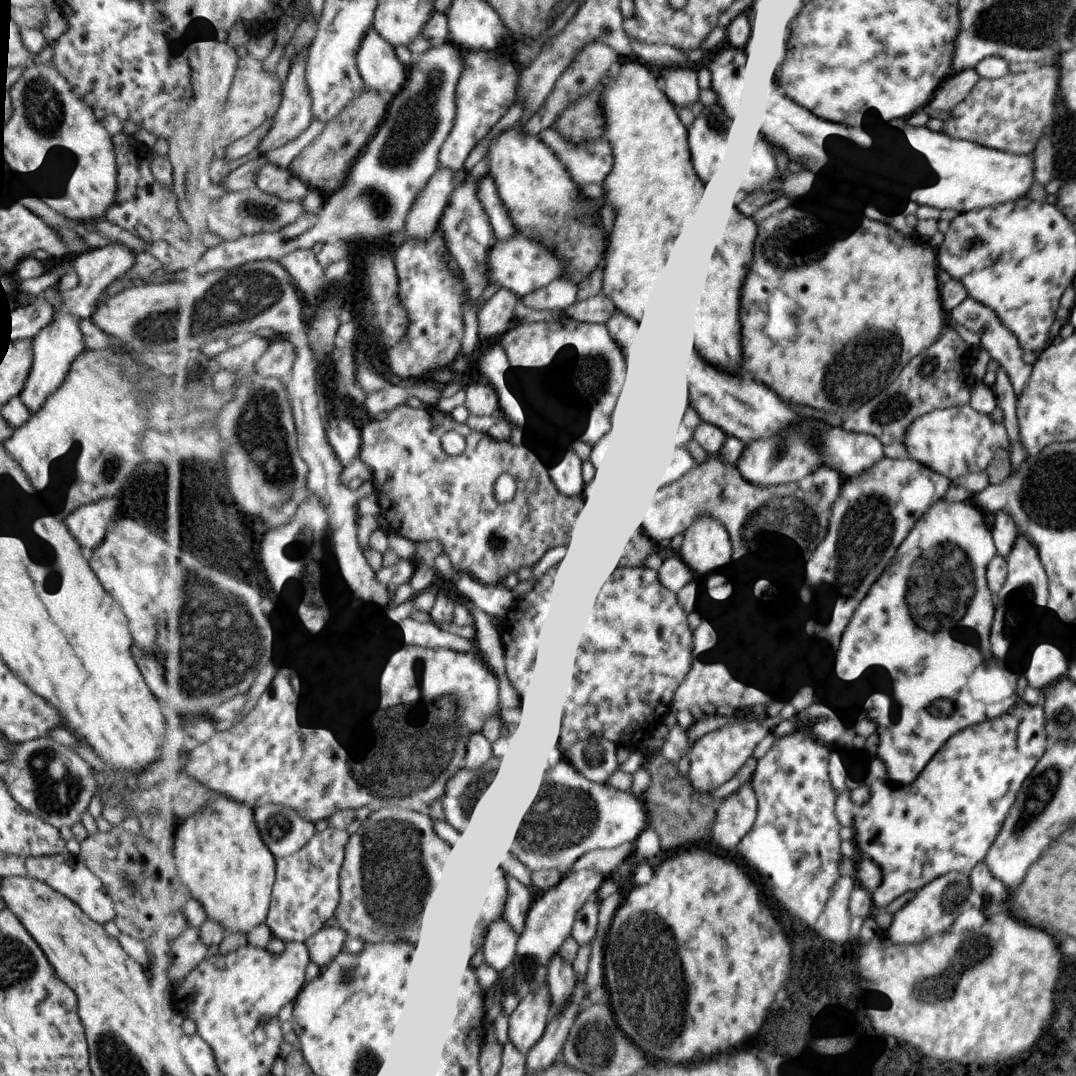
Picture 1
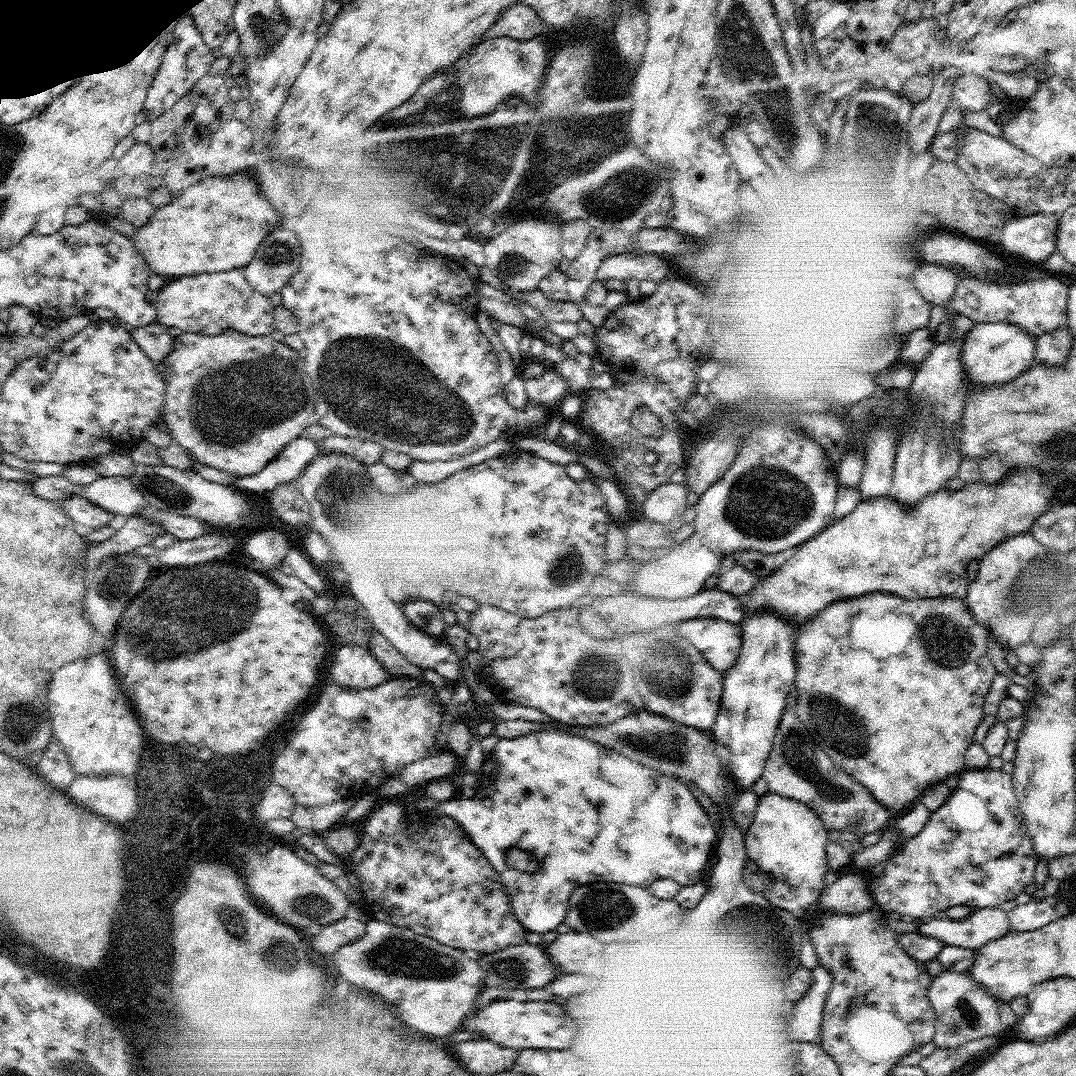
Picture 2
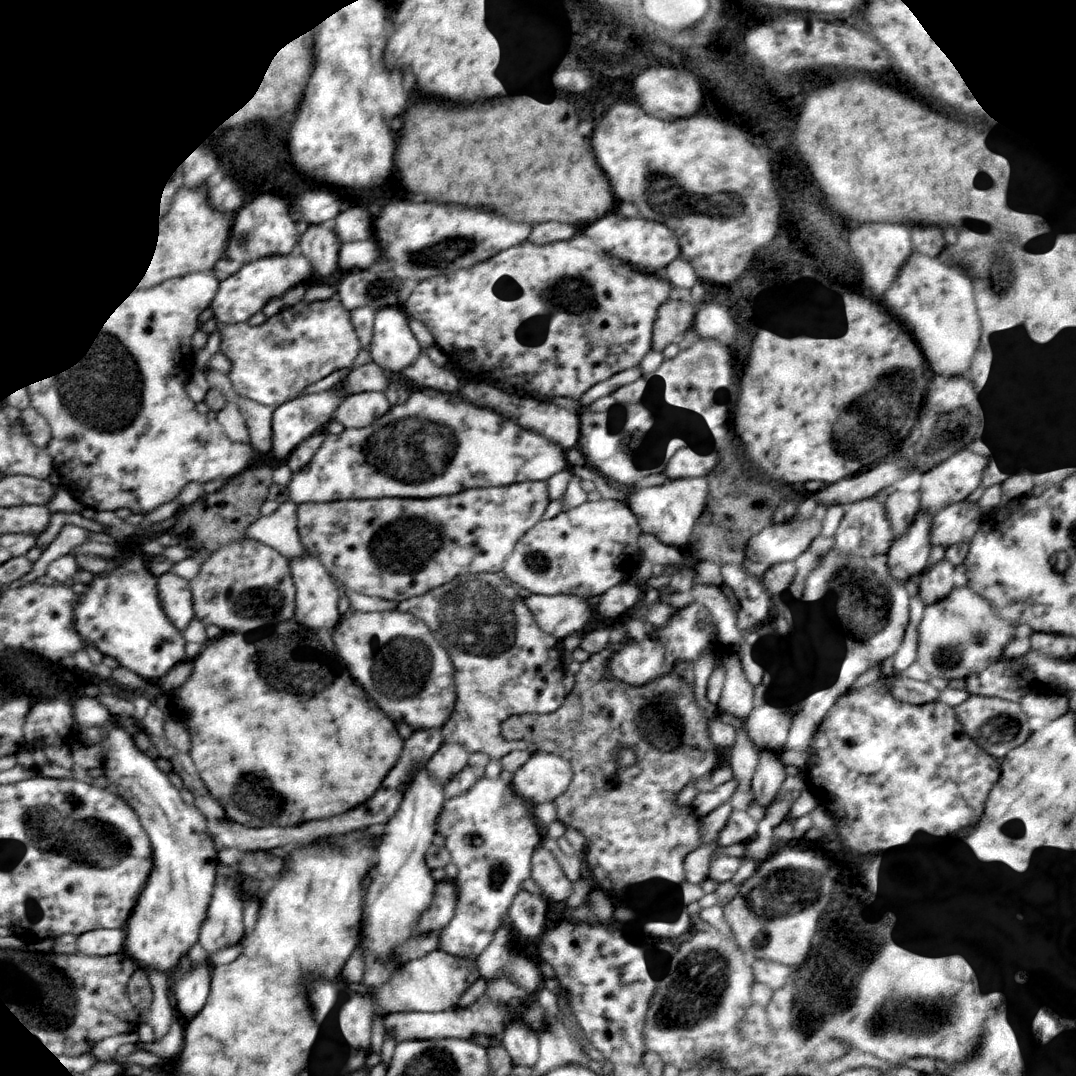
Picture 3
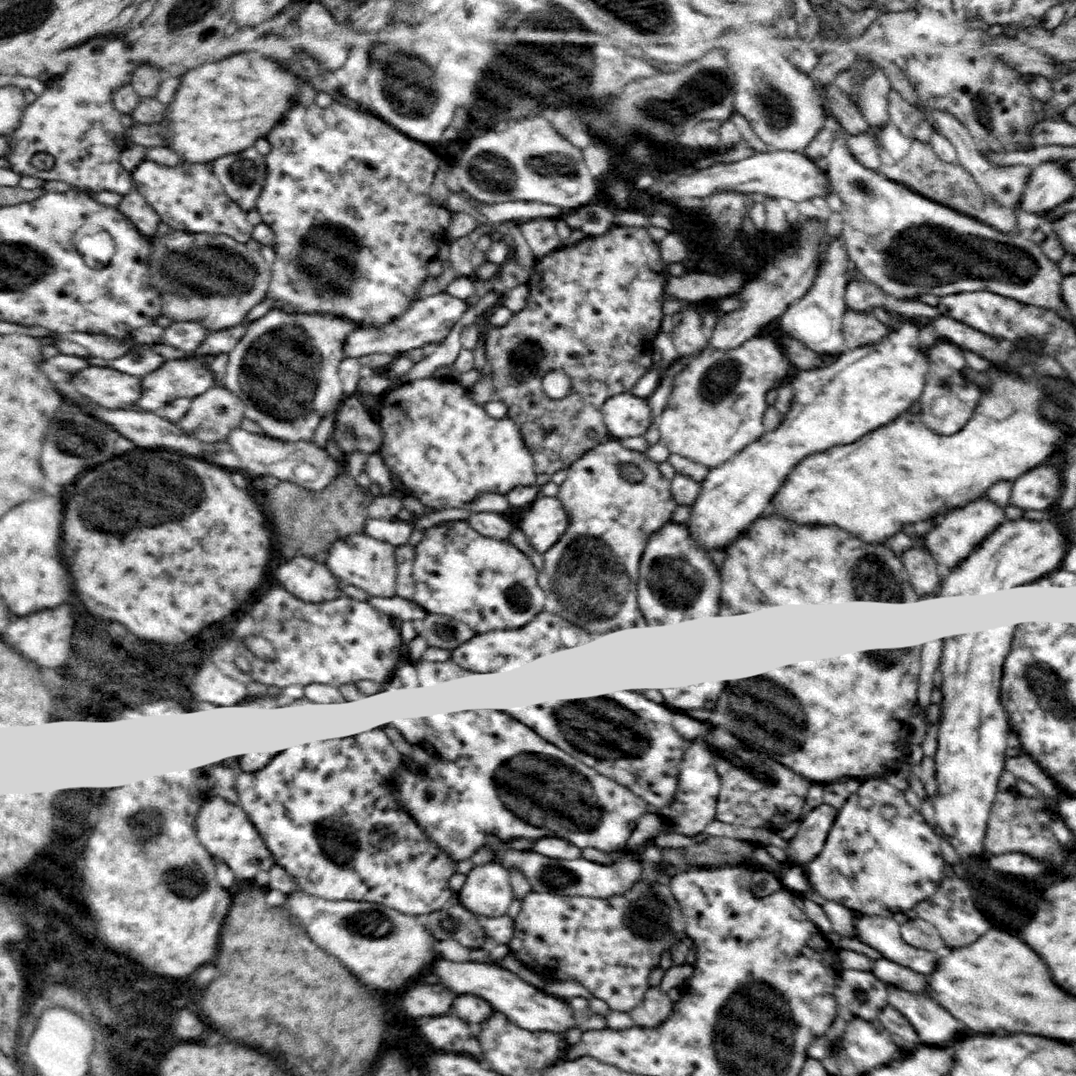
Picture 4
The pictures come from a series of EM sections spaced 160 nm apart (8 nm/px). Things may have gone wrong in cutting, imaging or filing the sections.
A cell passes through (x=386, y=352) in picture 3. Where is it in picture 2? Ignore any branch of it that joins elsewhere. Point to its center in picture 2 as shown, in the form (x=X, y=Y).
(x=576, y=953)

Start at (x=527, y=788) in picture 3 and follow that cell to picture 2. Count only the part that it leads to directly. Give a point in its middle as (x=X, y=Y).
(x=668, y=503)

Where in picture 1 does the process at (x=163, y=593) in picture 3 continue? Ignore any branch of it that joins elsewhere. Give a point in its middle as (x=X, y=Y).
(x=994, y=336)

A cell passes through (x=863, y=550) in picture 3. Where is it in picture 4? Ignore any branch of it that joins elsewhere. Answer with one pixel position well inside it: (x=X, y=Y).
(x=213, y=416)

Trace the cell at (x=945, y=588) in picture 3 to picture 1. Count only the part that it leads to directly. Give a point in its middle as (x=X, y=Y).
(x=499, y=952)

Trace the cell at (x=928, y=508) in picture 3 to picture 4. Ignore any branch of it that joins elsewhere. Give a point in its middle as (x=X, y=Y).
(x=106, y=388)

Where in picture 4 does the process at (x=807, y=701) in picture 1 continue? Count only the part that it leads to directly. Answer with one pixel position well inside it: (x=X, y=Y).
(x=440, y=633)

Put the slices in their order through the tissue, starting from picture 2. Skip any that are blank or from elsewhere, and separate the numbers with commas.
2, 1, 4, 3

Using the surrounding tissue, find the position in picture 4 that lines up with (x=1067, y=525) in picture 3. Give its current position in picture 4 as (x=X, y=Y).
(x=69, y=292)

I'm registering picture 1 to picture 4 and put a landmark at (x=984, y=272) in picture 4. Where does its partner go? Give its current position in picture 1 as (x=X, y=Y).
(x=437, y=99)

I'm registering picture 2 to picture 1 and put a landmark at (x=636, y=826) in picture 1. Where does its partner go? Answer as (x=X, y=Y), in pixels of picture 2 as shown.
(x=348, y=576)

